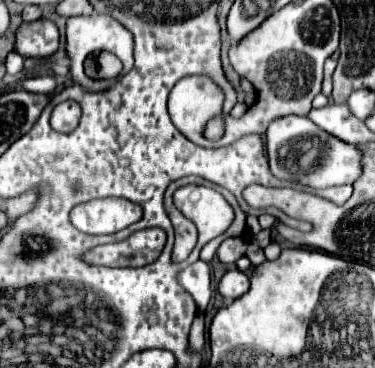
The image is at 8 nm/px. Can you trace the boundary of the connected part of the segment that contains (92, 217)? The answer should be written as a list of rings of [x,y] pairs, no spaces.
[[[102,198],[75,206],[70,220],[86,234],[114,234],[142,218],[142,208],[124,198]]]

